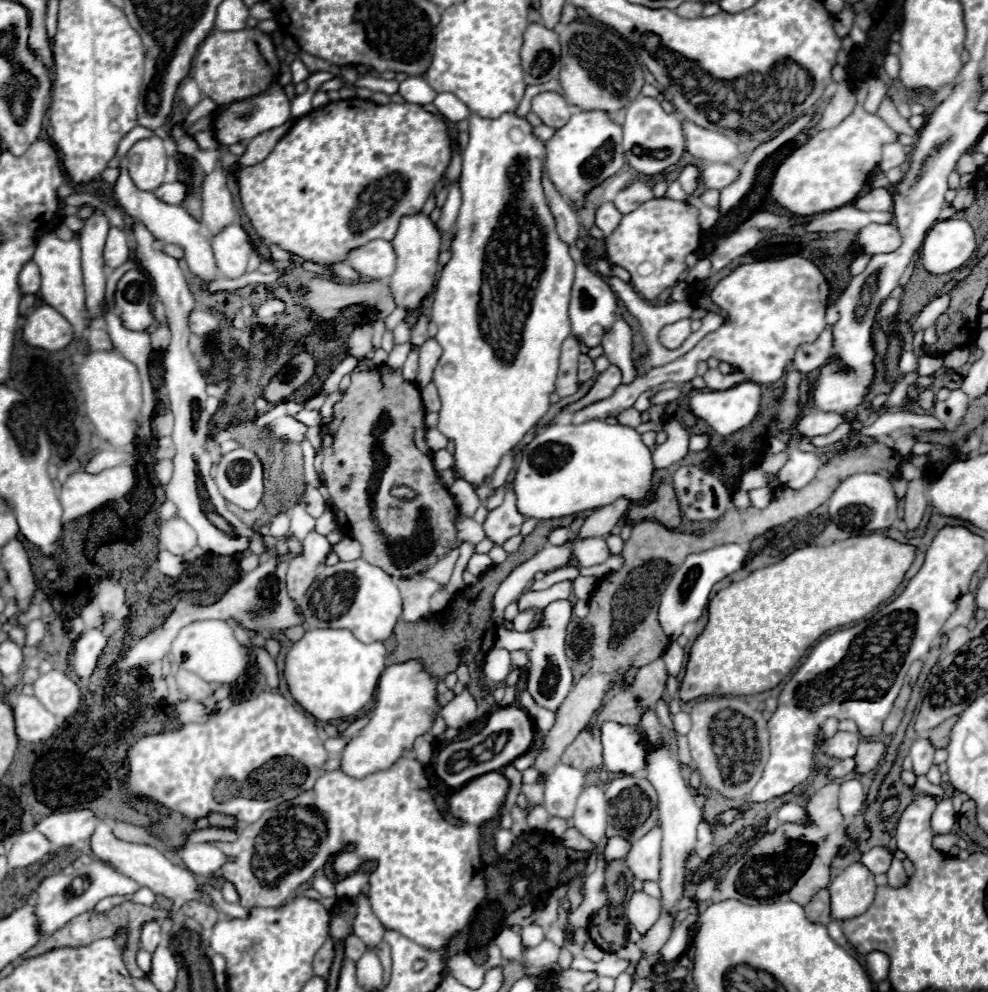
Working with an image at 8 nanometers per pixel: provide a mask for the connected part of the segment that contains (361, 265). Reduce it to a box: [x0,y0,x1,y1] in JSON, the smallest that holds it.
[348,239,396,279]

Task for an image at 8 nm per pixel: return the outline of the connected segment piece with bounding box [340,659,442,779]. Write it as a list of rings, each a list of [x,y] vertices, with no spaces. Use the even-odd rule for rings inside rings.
[[[418,659],[388,665],[378,683],[376,709],[372,711],[368,725],[346,743],[340,757],[340,769],[354,779],[364,779],[376,771],[390,769],[400,757],[408,755],[414,741],[432,729],[434,719],[442,709],[438,703],[438,685],[438,677]]]

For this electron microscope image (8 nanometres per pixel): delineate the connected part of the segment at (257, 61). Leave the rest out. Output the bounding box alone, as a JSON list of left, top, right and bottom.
[190,29,278,105]

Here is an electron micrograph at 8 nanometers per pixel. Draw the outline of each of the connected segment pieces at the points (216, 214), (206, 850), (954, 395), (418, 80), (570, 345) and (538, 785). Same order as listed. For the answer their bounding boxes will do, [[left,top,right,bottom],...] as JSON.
[[202,165,240,235],[180,843,228,877],[932,389,970,427],[398,77,436,105],[556,335,580,397],[524,779,544,805]]

